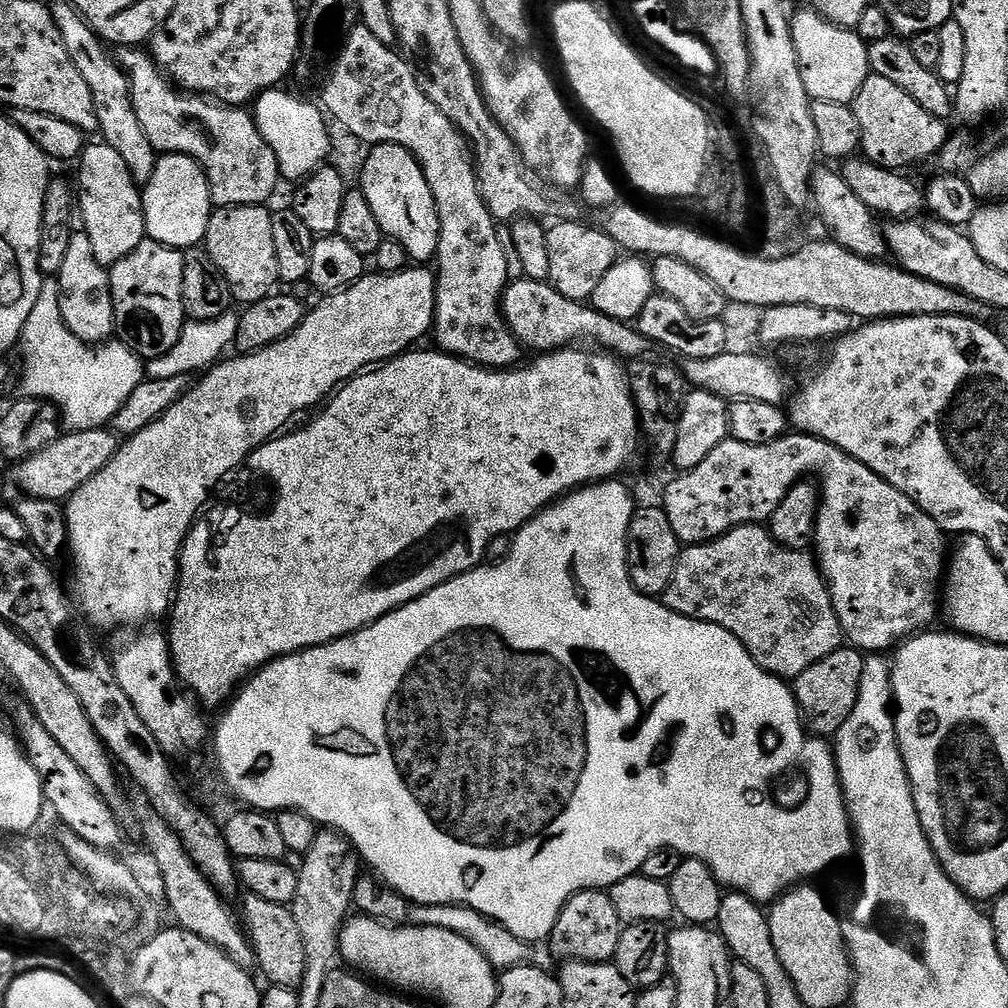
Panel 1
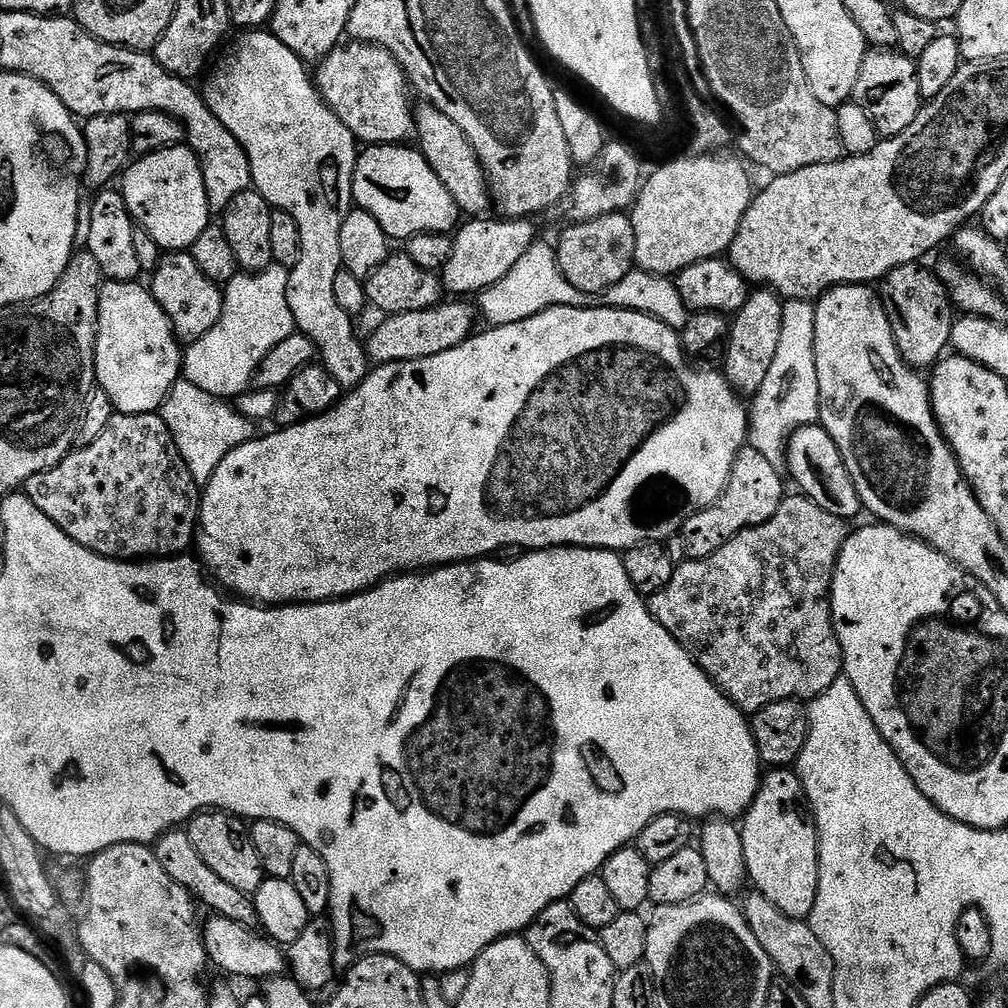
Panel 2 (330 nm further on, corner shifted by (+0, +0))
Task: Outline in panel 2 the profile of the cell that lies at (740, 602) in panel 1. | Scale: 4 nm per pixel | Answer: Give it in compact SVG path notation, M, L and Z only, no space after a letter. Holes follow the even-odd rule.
M803 494L795 495L785 495L780 501L778 510L770 519L753 528L742 530L734 538L727 540L718 550L714 550L714 554L710 554L701 560L684 560L677 563L670 582L666 582L666 586L662 590L658 590L653 596L647 597L646 600L652 617L692 655L692 661L745 714L757 712L774 702L782 702L783 700L811 702L817 696L822 695L838 677L843 675L844 659L832 621L832 575L836 569L836 563L840 557L840 548L844 544L848 528L843 519L822 510L822 506L818 506L807 496Z

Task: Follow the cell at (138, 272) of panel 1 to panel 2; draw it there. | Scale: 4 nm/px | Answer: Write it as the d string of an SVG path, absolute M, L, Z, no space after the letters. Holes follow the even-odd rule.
M187 251L168 252L161 255L156 271L151 273L150 291L152 296L166 310L166 318L170 318L176 338L181 345L187 346L202 338L218 322L224 305L224 294L221 285L215 284L194 262Z

